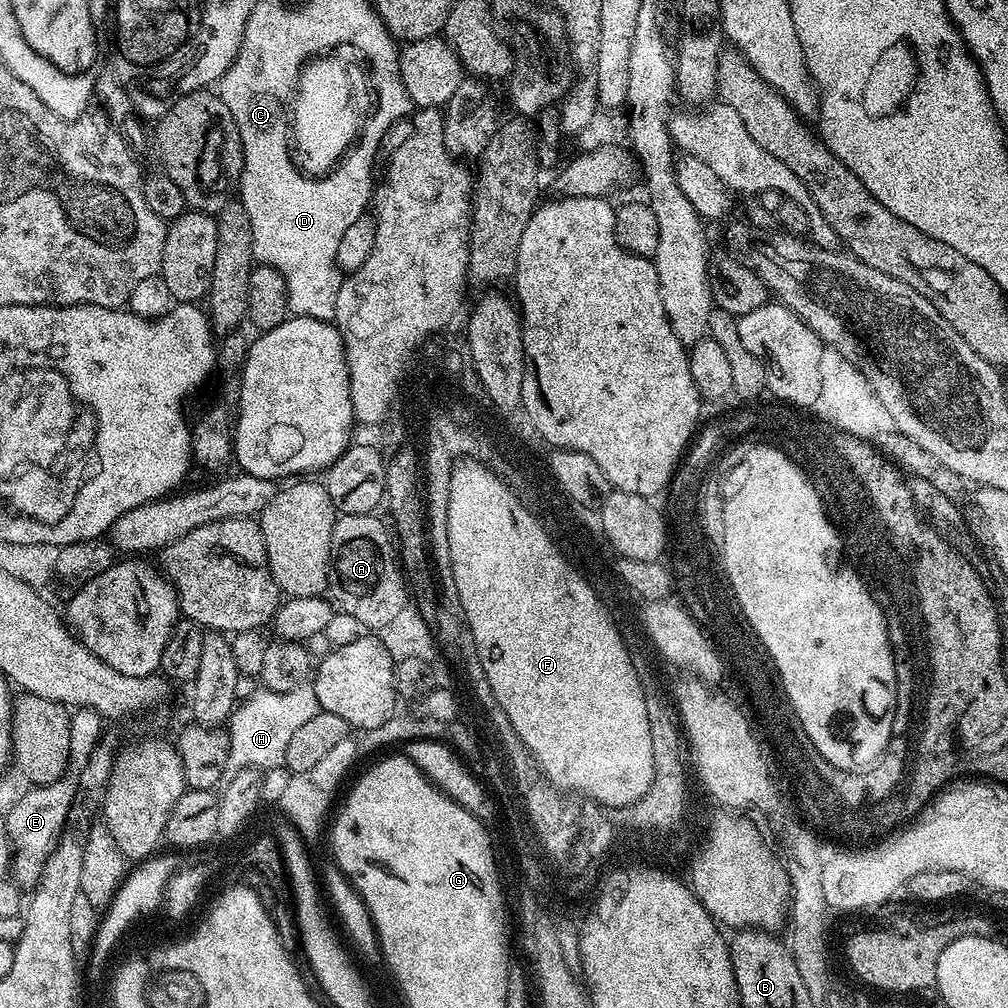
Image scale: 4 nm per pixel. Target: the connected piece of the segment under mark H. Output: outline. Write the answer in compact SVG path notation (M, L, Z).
M312 686L271 692L261 687L248 701L237 703L232 709L232 715L226 721L228 733L228 768L259 768L267 770L283 765L286 746L299 728L314 714L322 711L316 689Z

